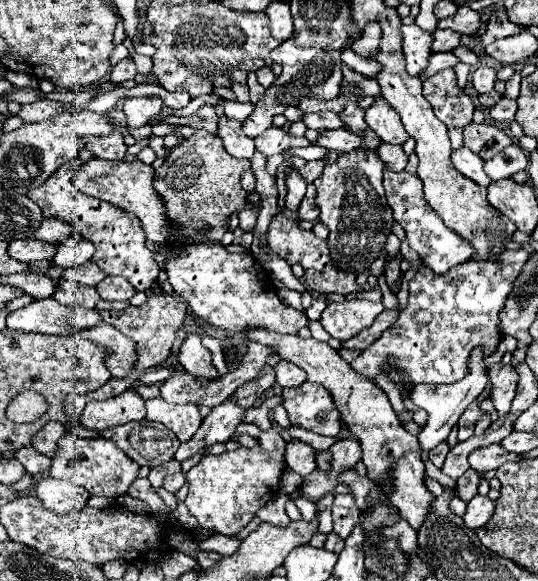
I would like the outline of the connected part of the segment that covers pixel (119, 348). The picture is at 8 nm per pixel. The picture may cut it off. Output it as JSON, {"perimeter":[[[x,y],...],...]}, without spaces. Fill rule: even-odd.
{"perimeter":[[[101,322],[95,328],[83,330],[81,336],[89,338],[91,342],[95,342],[103,348],[107,348],[107,370],[111,372],[111,376],[123,378],[123,376],[127,376],[127,370],[133,368],[135,346],[127,336],[123,336],[113,326]]]}

